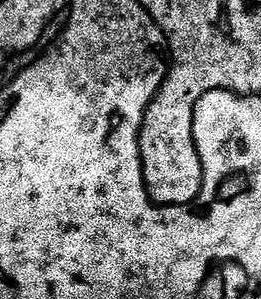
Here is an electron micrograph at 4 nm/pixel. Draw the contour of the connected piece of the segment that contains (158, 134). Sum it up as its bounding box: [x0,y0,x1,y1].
[138,38,205,206]

